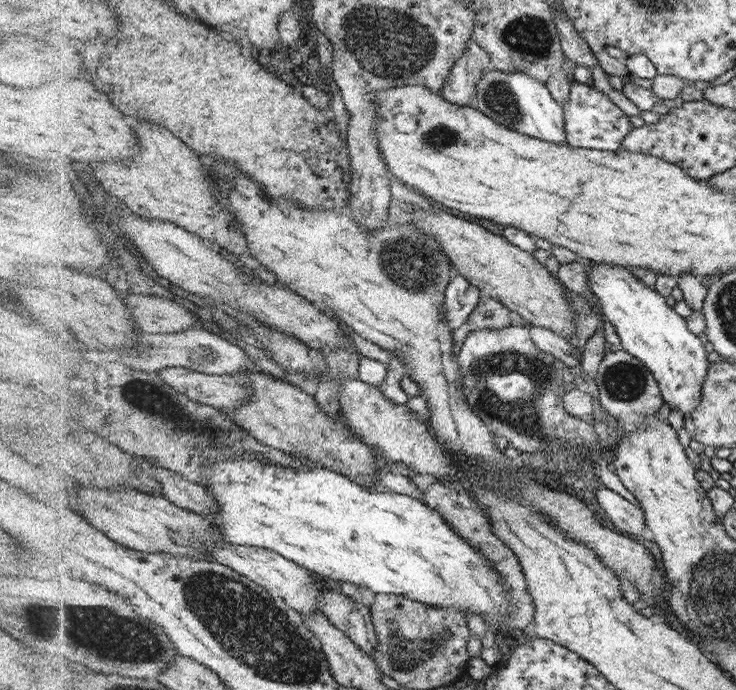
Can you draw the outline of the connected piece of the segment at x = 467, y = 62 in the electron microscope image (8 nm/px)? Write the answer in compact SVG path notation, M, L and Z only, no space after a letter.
M471 38L466 43L464 54L454 62L450 74L441 89L442 97L452 104L460 106L472 105L476 100L478 80L483 72L491 67L490 55Z

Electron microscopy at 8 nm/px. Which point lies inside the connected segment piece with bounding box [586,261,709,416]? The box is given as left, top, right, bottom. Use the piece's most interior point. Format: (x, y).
(649, 329)

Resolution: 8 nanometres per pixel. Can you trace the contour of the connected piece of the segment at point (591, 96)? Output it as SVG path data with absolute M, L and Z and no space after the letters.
M572 83L569 101L564 105L563 113L567 120L568 144L574 147L618 151L626 136L634 130L630 125L630 116L612 103L607 95L583 83Z

